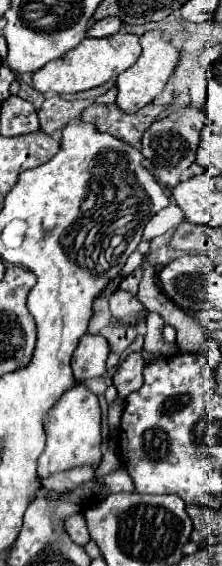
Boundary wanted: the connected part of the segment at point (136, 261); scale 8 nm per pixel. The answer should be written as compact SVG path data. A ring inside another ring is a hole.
M132 252L130 258L128 258L128 262L124 264L124 268L118 272L118 276L122 276L122 278L128 276L128 274L130 274L134 268L138 268L140 264L142 264L142 254L140 254L140 252Z

